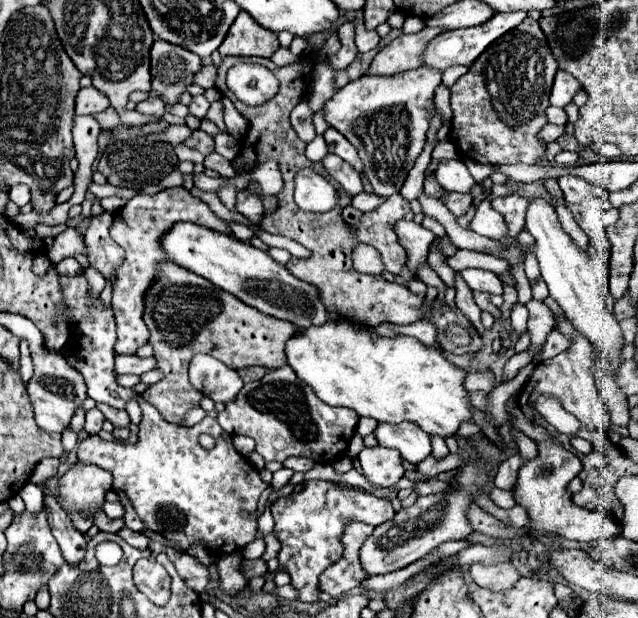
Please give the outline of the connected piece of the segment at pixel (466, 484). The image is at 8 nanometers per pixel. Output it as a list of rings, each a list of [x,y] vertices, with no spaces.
[[[481,433],[472,436],[469,442],[474,448],[480,450],[482,458],[468,466],[462,466],[460,474],[456,476],[456,482],[450,482],[454,486],[454,492],[418,496],[414,506],[402,508],[400,512],[396,512],[394,520],[388,520],[388,522],[380,524],[378,528],[374,528],[372,536],[360,548],[360,564],[368,576],[380,576],[380,574],[388,574],[388,572],[406,568],[412,562],[424,558],[430,550],[434,550],[442,542],[462,540],[472,534],[472,528],[466,518],[466,508],[470,506],[470,502],[476,498],[480,488],[484,486],[488,472],[494,468],[496,458],[500,456],[500,450]]]

